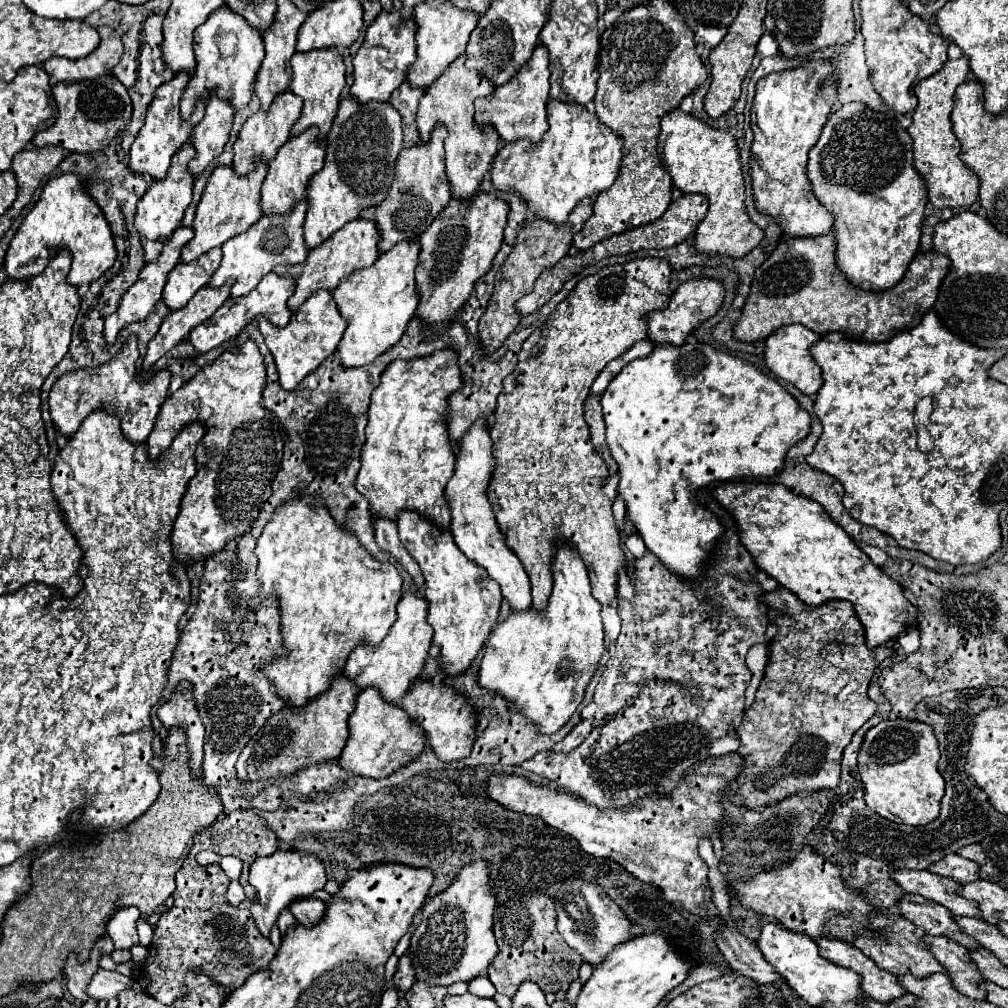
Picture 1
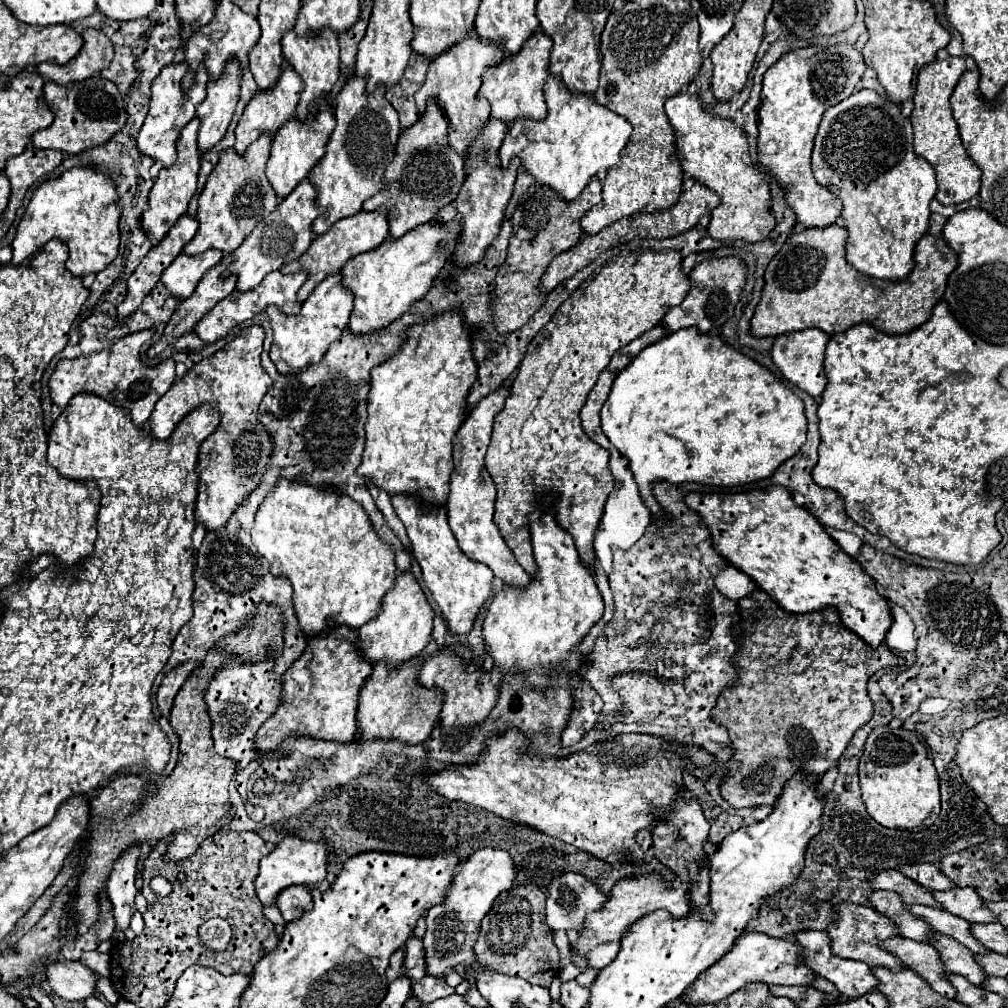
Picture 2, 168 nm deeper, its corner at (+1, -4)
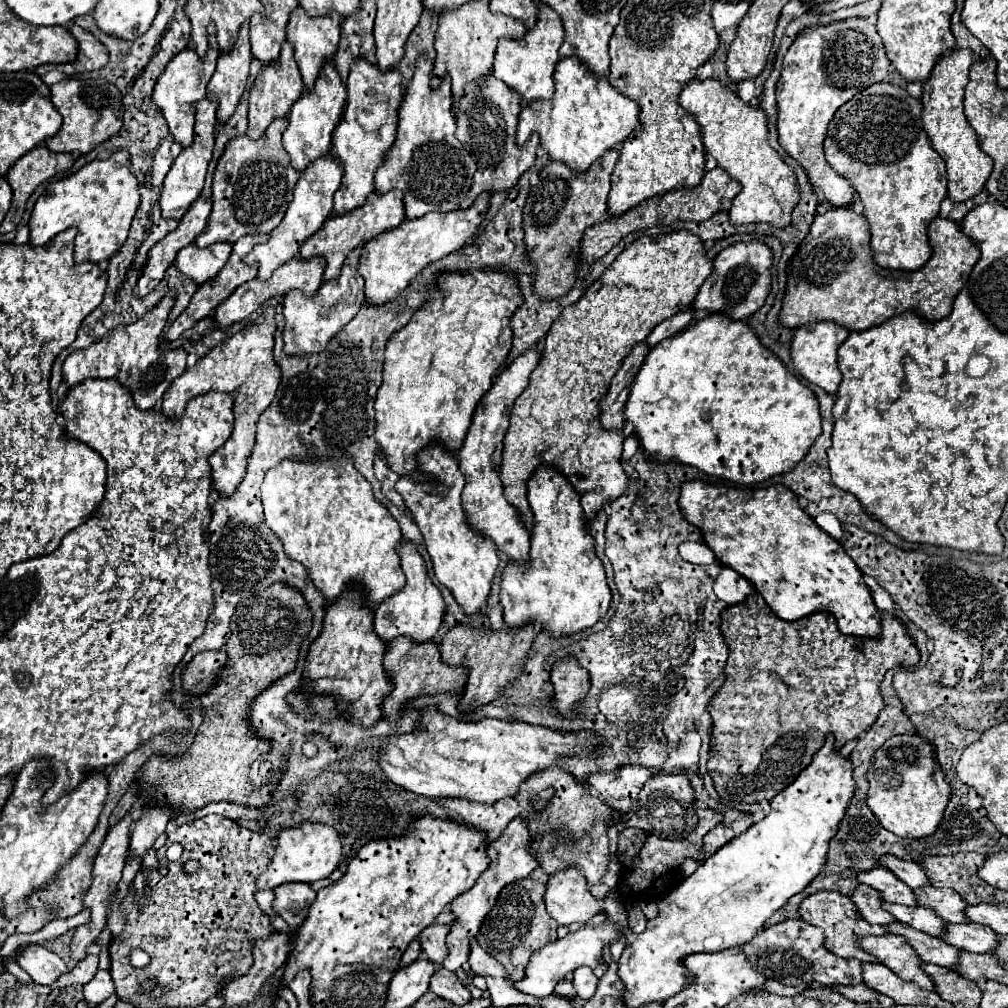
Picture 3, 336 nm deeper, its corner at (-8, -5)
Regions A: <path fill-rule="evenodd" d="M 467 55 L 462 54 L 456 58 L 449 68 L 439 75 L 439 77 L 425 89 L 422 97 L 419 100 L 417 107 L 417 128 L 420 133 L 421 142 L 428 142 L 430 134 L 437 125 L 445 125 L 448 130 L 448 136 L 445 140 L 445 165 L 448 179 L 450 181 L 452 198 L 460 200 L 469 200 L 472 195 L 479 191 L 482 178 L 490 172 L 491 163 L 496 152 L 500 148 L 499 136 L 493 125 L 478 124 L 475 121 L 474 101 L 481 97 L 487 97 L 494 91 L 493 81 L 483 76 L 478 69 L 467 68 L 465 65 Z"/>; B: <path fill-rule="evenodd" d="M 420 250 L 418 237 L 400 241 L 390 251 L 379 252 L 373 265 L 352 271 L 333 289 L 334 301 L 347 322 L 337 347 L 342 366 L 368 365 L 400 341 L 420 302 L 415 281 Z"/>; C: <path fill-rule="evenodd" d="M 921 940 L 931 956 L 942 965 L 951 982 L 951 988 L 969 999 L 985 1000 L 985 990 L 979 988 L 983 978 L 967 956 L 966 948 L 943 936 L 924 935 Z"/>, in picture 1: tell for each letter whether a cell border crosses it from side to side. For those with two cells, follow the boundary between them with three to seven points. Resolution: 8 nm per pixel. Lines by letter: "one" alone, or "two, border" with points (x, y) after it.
A: one
B: one
C: one

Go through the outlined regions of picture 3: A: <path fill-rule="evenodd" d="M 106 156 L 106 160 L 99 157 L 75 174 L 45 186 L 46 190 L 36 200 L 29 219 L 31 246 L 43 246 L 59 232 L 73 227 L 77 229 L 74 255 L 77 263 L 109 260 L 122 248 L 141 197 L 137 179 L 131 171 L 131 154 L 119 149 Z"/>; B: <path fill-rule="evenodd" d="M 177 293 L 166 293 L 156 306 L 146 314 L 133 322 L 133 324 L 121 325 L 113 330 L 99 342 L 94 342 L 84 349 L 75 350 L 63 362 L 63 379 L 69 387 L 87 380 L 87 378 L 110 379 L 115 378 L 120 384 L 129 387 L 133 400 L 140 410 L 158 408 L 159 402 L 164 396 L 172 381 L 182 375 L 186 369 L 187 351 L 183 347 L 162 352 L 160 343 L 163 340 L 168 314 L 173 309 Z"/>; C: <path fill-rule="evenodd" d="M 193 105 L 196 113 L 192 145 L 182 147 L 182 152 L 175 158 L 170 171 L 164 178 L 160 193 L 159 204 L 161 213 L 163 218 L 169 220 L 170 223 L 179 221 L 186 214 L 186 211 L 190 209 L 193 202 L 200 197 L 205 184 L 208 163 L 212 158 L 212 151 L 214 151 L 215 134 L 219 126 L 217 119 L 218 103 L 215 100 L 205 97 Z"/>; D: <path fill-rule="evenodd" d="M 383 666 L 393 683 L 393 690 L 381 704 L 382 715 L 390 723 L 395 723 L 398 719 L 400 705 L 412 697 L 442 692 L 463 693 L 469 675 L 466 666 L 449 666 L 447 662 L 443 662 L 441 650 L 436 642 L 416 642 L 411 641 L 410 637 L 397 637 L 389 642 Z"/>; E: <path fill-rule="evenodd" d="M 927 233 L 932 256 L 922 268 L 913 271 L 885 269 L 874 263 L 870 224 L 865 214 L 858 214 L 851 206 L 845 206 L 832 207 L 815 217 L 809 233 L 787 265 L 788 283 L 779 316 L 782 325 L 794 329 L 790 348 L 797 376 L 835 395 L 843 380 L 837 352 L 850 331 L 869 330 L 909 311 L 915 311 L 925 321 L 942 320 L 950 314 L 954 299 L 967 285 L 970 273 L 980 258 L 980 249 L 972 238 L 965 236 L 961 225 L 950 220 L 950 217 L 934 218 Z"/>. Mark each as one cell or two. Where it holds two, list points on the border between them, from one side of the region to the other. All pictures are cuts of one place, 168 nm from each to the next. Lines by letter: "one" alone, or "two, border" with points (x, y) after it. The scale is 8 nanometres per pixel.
A: one
B: one
C: one
D: one
E: two, border (794, 329), (812, 321), (825, 319), (838, 323), (849, 331)

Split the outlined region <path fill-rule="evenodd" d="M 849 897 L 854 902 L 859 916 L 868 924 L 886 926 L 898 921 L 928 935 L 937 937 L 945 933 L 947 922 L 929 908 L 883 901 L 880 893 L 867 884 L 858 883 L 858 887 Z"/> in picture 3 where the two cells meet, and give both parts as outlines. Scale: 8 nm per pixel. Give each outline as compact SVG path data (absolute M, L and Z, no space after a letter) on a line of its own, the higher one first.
M858 883L856 890L849 894L862 920L872 925L886 926L897 922L894 916L882 908L883 898L880 893L867 884Z
M882 902L882 908L894 916L898 922L913 926L916 930L924 931L928 935L940 936L945 933L947 922L939 918L929 908L923 906L903 906L902 904Z

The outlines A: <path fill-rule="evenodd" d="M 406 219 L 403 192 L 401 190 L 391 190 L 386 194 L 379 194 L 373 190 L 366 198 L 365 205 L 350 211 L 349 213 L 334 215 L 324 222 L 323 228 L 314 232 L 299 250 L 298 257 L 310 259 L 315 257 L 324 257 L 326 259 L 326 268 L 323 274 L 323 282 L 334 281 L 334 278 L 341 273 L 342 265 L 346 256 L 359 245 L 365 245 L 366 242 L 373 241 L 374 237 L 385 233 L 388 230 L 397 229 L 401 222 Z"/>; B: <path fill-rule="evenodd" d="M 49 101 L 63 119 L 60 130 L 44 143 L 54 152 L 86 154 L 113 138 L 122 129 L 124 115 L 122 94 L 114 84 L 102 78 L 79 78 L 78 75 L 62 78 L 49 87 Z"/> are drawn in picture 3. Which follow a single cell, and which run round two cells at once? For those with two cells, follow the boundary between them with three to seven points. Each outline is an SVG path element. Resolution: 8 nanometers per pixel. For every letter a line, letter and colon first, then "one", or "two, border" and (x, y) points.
A: one
B: one

